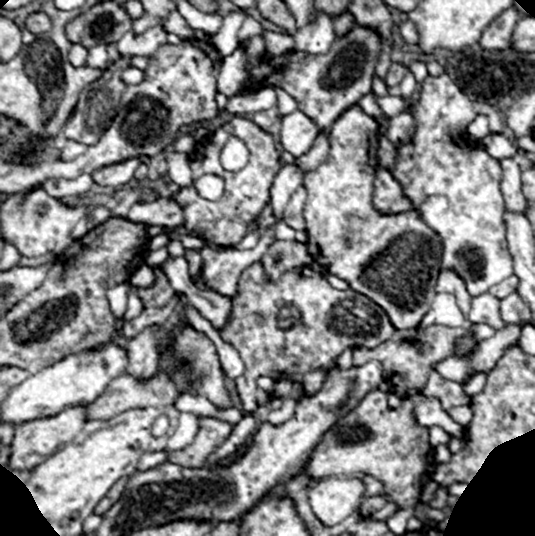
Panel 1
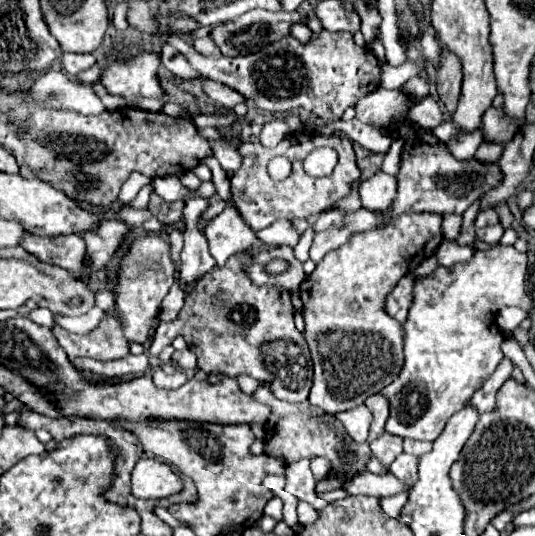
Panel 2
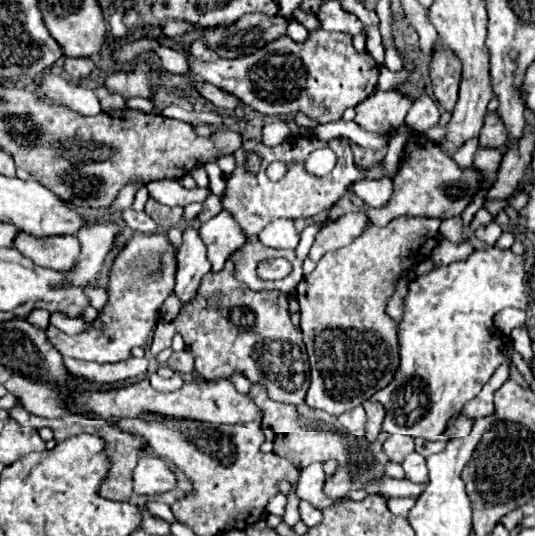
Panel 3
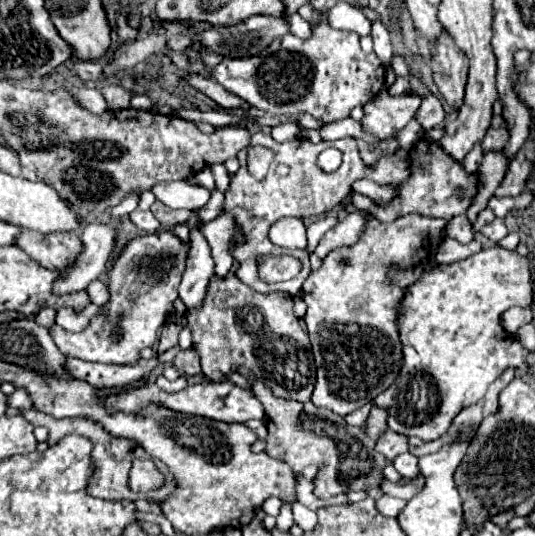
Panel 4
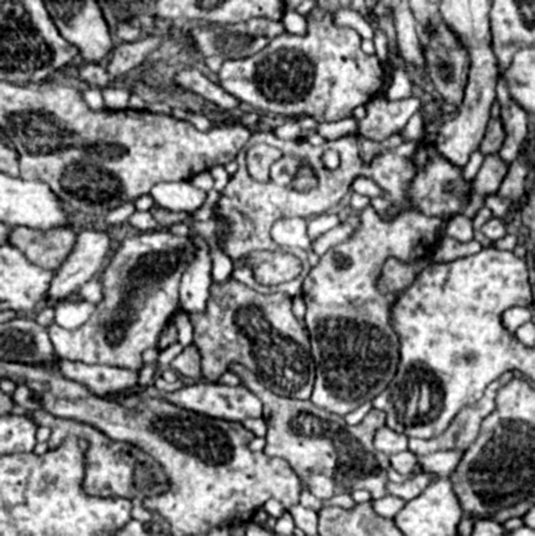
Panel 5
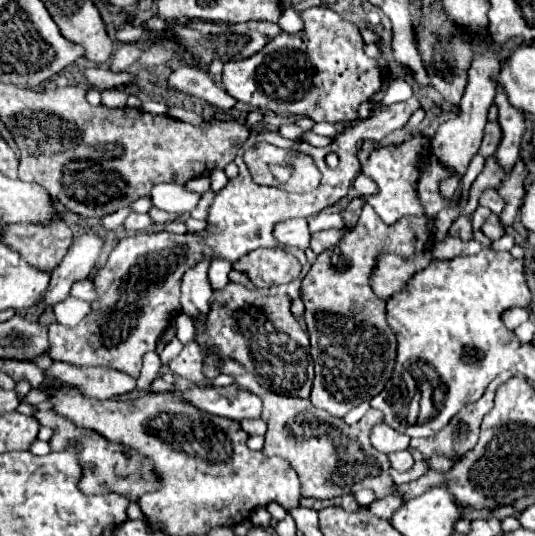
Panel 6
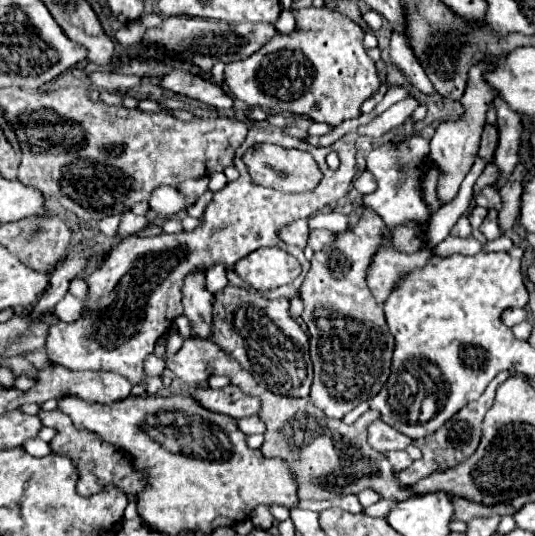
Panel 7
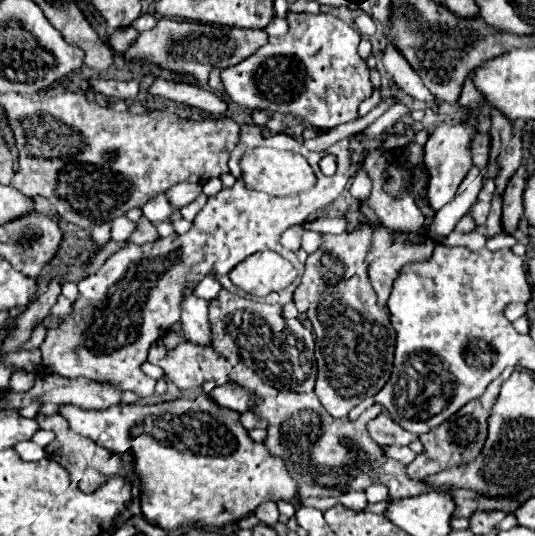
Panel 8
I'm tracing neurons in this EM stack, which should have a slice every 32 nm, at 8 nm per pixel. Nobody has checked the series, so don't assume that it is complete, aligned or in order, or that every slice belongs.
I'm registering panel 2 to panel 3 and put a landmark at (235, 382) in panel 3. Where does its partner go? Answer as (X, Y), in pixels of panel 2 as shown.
(237, 380)

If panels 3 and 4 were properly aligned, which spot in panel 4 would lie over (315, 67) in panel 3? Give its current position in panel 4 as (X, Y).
(322, 67)

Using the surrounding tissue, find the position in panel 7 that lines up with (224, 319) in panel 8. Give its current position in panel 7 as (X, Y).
(229, 315)

